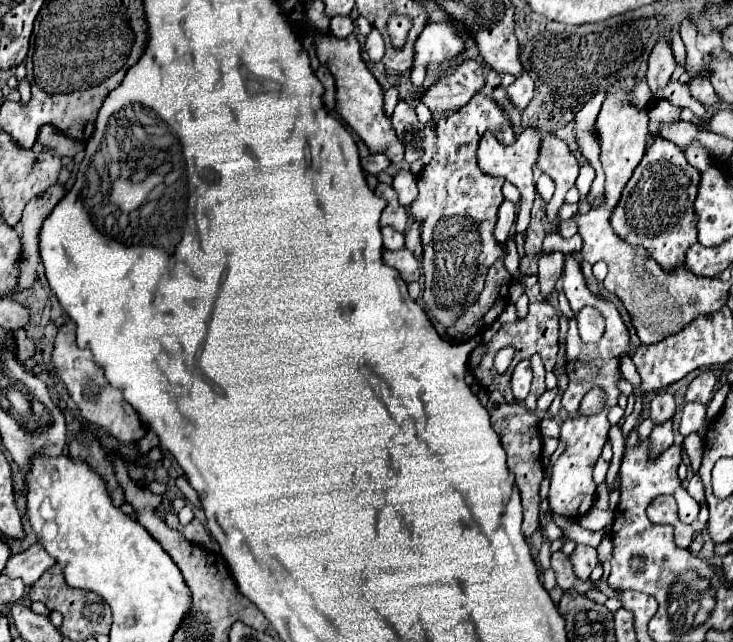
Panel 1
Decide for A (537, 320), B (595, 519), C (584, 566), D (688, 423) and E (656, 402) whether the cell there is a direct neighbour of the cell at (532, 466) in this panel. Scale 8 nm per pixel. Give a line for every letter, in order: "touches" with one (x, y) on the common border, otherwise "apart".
A: touches (505, 398)
B: apart
C: apart
D: apart
E: apart

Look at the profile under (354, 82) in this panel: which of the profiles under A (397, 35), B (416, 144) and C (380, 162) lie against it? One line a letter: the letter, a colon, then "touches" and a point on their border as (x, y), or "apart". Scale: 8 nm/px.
A: apart
B: touches (398, 139)
C: touches (383, 154)

